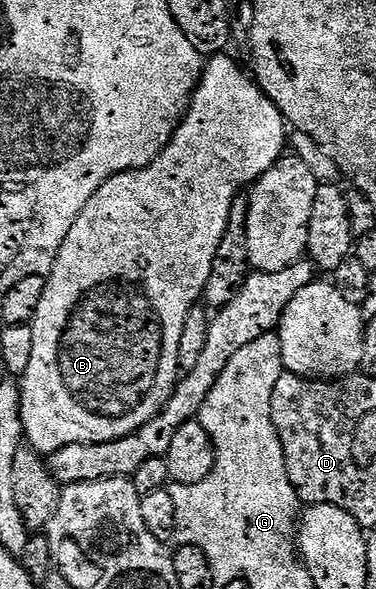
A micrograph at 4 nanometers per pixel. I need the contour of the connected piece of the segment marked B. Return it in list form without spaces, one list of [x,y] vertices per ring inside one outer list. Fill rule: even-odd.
[[[229,54],[208,57],[207,63],[201,69],[201,78],[197,81],[193,97],[189,99],[189,108],[181,117],[181,123],[163,151],[145,168],[107,178],[107,182],[103,182],[103,186],[99,186],[99,190],[91,194],[91,202],[83,206],[79,218],[75,218],[75,226],[71,226],[67,238],[63,238],[63,246],[57,252],[55,266],[45,281],[43,298],[39,298],[39,306],[31,321],[31,358],[27,362],[25,375],[19,380],[23,440],[24,443],[29,443],[26,445],[32,451],[42,457],[48,458],[53,452],[72,444],[102,444],[133,433],[157,415],[176,388],[179,379],[179,334],[183,334],[183,320],[187,318],[190,310],[198,307],[199,301],[205,295],[207,278],[211,278],[211,266],[215,262],[215,250],[219,250],[219,242],[229,225],[231,206],[259,177],[274,168],[286,151],[284,148],[287,125],[284,116],[267,99],[252,75],[242,65],[241,68]]]

